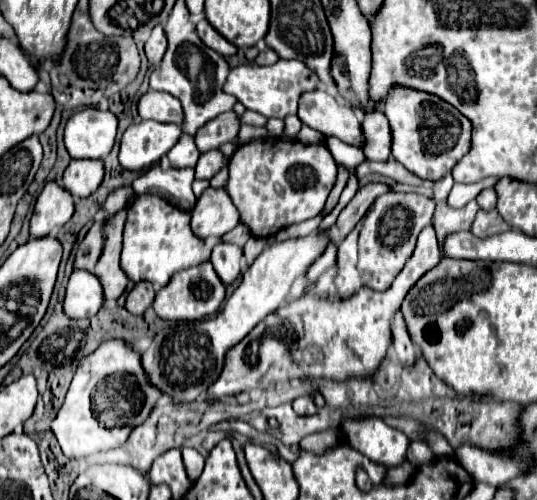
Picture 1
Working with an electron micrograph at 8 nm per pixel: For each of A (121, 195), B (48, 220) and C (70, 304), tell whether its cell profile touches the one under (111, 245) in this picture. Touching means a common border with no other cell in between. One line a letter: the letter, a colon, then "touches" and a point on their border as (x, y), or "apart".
A: touches (125, 205)
B: apart
C: touches (101, 284)

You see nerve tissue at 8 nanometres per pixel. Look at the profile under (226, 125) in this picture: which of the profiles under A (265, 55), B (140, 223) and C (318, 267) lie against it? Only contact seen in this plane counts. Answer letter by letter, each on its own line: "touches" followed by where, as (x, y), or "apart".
A: apart
B: apart
C: apart

